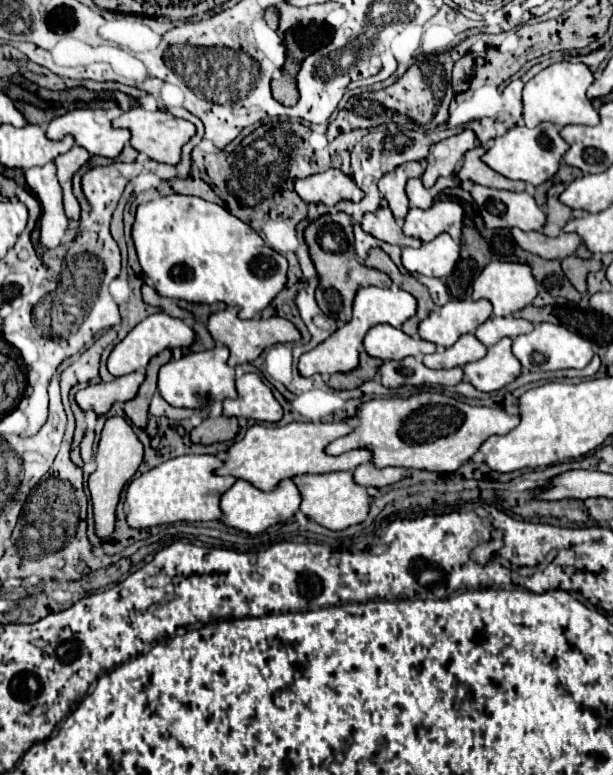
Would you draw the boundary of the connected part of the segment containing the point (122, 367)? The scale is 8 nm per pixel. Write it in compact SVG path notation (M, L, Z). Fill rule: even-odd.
M158 311L154 315L148 315L144 321L140 321L110 353L108 357L108 371L114 377L128 375L140 367L146 367L152 357L156 357L164 349L176 349L176 347L190 347L194 343L194 331L176 317L166 315L164 311Z

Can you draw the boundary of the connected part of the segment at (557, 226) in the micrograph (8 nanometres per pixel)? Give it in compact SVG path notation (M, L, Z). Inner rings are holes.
M552 185L550 191L548 191L548 203L546 203L548 205L548 221L546 221L544 229L542 229L542 233L548 235L548 237L558 237L562 233L564 225L572 219L572 209L566 207L558 199L562 189L564 187L560 187L560 185Z

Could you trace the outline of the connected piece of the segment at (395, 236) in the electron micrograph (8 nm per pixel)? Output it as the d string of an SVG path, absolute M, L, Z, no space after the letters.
M382 203L382 207L374 213L366 213L362 219L362 229L370 235L374 235L380 241L386 241L390 245L398 245L398 247L420 247L420 239L414 237L406 237L402 233L402 229L398 227L392 211L388 209L386 203Z

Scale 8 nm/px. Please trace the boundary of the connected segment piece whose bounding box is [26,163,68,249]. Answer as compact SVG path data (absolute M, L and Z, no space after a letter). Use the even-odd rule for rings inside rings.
M54 163L32 167L26 171L26 183L42 205L40 217L40 243L48 249L56 249L68 229L68 219L62 207L62 189L56 179Z

